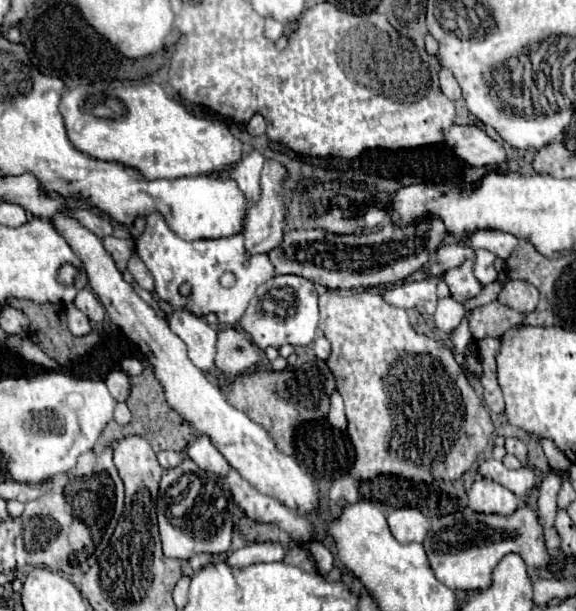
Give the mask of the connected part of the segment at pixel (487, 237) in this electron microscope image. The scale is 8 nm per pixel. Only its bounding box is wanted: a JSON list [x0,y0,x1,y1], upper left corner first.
[467,229,517,251]

